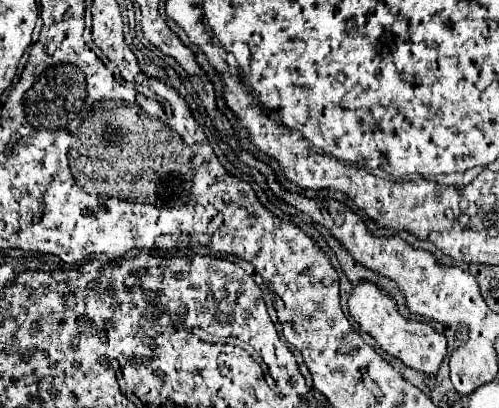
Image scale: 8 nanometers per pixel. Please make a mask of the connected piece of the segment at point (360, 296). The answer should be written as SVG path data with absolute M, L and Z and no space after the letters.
M359 281L353 287L347 305L349 305L353 319L361 325L361 329L367 331L369 335L373 335L377 345L381 345L389 355L401 359L407 367L413 367L421 373L437 373L439 371L439 365L443 363L443 359L447 355L445 335L427 323L417 323L417 321L405 319L397 309L397 301L391 295L387 295L381 287L377 287L371 281Z

